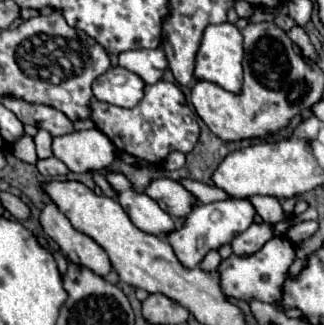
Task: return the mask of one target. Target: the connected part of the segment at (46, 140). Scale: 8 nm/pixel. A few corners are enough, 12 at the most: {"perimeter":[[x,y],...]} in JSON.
{"perimeter":[[46,130],[34,136],[38,158],[50,158],[52,136]]}

